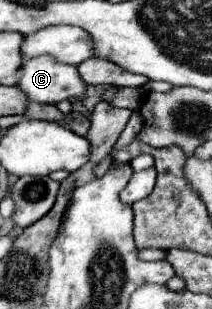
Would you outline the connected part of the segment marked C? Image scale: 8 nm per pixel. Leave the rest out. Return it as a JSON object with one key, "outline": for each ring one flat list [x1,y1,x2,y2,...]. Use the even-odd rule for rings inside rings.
{"outline":[[49,55,23,61,17,71,17,87,27,97,41,105,53,105,63,99,81,97,87,85,79,79,77,67,55,63]]}

